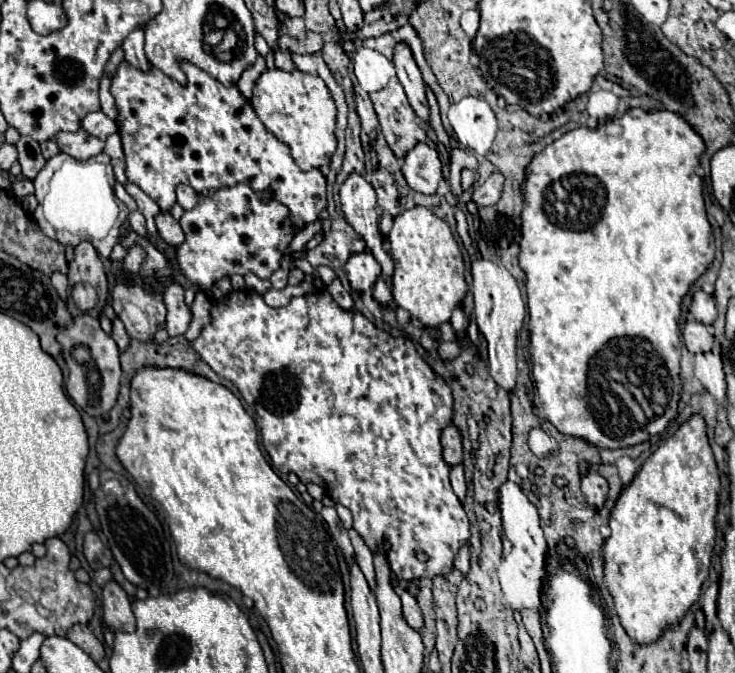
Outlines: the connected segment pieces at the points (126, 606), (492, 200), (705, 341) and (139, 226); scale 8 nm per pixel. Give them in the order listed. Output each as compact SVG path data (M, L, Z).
M112 579L102 589L102 609L104 621L114 631L118 629L132 629L132 611L126 591Z
M494 173L490 179L486 179L482 185L474 187L472 193L472 203L476 203L476 207L488 207L488 205L496 205L496 201L500 199L502 193L502 183L504 177L500 173Z
M688 321L684 325L682 335L684 335L684 345L690 353L704 353L704 351L710 351L714 345L712 333L706 329L704 323L698 323L698 321Z
M132 211L132 213L128 215L128 221L130 221L130 227L132 227L134 233L138 233L140 237L146 237L146 235L148 235L148 233L146 233L146 225L144 225L144 217L142 217L140 211Z

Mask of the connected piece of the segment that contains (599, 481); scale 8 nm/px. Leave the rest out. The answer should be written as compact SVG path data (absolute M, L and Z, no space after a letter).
M588 471L582 477L582 493L590 505L600 509L606 501L606 495L608 495L608 483L598 471Z

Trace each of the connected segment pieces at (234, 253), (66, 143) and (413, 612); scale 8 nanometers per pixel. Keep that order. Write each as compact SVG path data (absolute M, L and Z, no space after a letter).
M248 183L212 189L208 195L198 193L196 207L184 211L178 223L186 239L174 247L176 263L188 283L200 289L212 289L216 281L232 275L254 273L260 279L268 279L280 269L284 251L300 233L292 223L290 209L278 203L270 189L256 193Z
M78 129L76 133L58 133L56 143L62 149L62 153L74 159L92 159L104 149L104 141L86 133L84 129Z
M402 593L402 615L412 629L422 627L422 611L410 593Z

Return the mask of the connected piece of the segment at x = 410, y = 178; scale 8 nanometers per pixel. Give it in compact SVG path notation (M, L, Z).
M418 143L412 147L402 163L402 175L410 189L432 195L438 191L442 177L442 161L436 149L428 147L426 143Z

